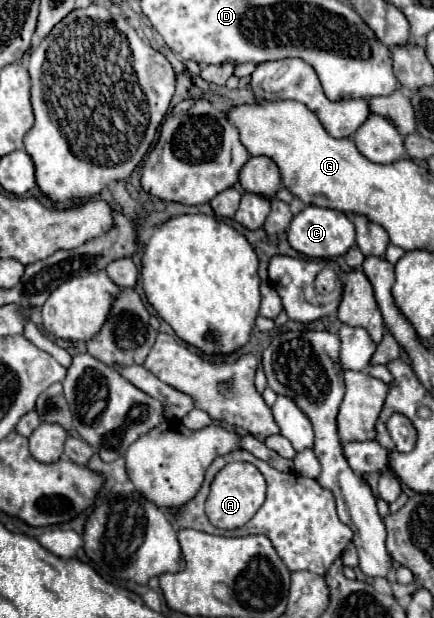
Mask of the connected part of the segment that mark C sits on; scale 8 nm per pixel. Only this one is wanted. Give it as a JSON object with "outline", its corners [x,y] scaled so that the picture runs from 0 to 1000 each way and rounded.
{"outline":[[[710,332],[696,345],[687,345],[664,367],[664,393],[696,413],[719,419],[765,419],[793,413],[806,400],[816,400],[816,364],[788,341],[747,338],[728,332]]]}

